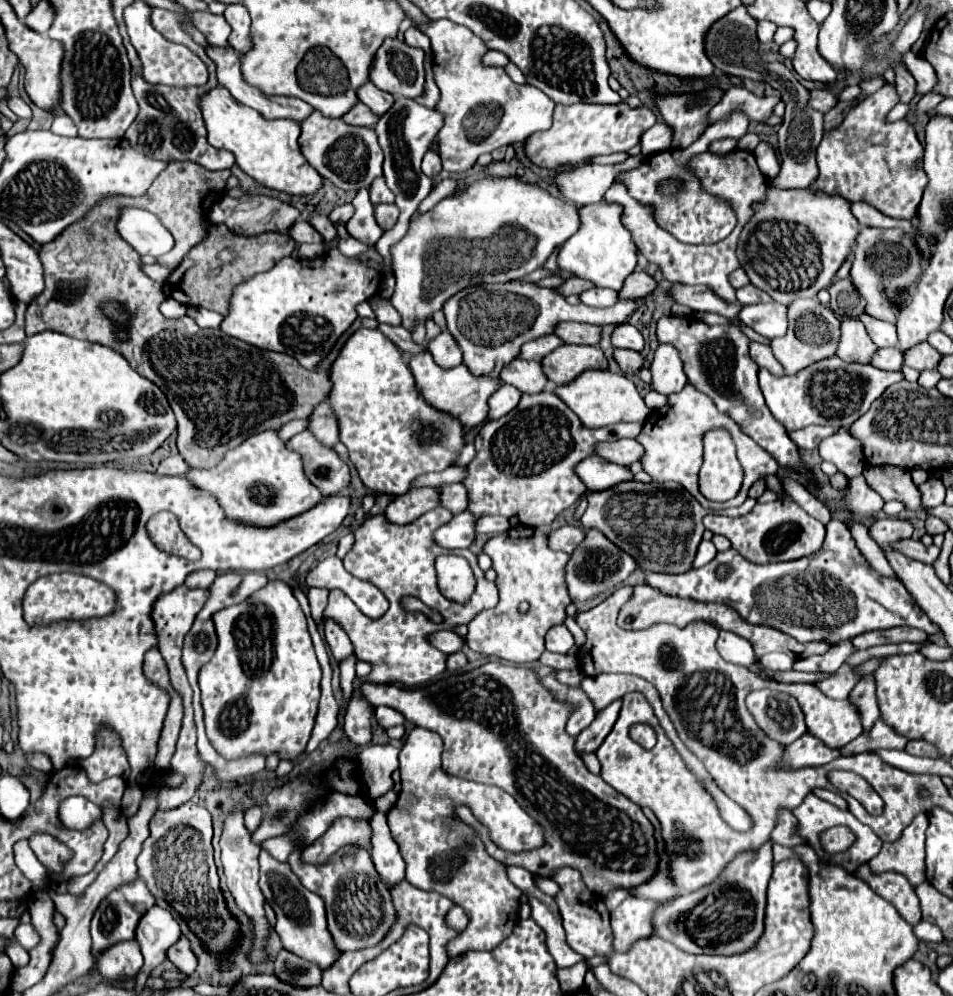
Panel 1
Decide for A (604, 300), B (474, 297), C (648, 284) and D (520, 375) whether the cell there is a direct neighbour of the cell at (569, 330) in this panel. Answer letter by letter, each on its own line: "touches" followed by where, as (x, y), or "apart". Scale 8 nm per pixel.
A: apart
B: touches (576, 321)
C: apart
D: apart

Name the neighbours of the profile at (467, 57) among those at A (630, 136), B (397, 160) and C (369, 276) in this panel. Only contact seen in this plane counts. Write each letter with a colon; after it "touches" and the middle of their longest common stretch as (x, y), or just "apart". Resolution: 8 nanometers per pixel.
A: touches (545, 129)
B: touches (443, 120)
C: apart

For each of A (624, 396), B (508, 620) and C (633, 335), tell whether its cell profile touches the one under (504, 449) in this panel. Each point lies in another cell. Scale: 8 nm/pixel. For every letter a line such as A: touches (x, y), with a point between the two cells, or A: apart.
A: touches (581, 421)
B: touches (531, 525)
C: apart

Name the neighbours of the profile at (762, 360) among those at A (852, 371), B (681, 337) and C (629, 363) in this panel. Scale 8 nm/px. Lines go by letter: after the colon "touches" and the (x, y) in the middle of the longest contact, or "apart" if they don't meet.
A: touches (770, 371)
B: touches (751, 357)
C: apart

